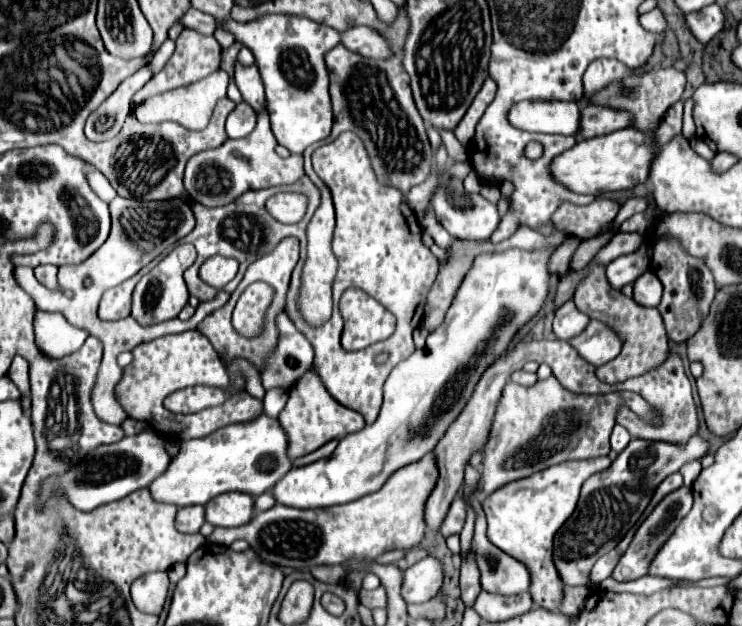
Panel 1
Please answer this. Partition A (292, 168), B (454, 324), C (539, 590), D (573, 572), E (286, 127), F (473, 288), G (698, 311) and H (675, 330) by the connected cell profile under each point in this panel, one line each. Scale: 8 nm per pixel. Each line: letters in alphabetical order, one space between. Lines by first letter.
A
B F
C
D
E
G H

